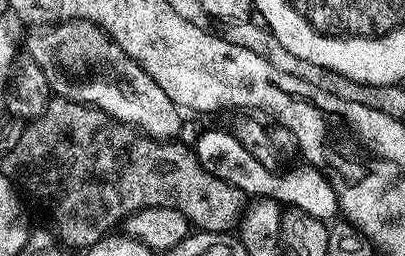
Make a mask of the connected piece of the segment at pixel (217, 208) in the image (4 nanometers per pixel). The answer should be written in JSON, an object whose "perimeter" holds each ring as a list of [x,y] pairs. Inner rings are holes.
{"perimeter":[[[182,145],[180,147],[172,146],[171,148],[160,148],[156,158],[167,159],[167,163],[173,164],[178,168],[170,178],[176,178],[176,198],[180,200],[183,215],[193,227],[202,232],[219,232],[227,233],[233,231],[238,221],[243,219],[246,210],[246,201],[248,196],[239,188],[234,187],[231,183],[225,181],[211,169],[205,168],[205,165],[188,150],[189,147]]]}

